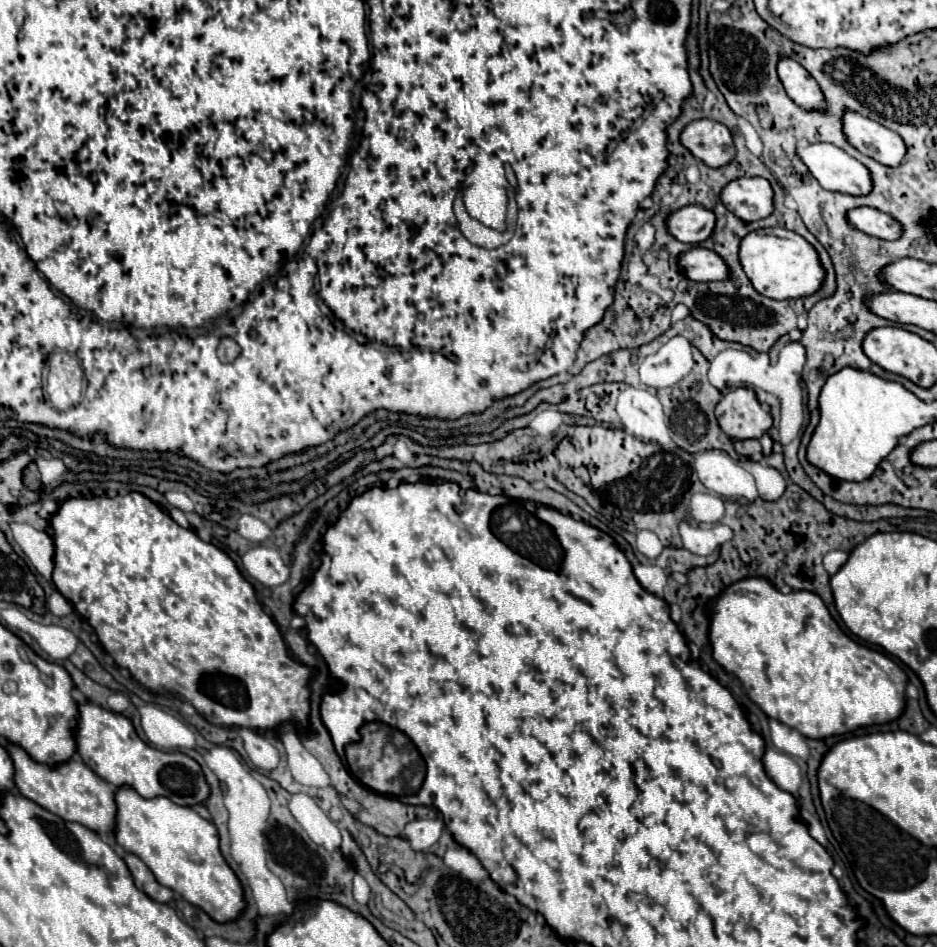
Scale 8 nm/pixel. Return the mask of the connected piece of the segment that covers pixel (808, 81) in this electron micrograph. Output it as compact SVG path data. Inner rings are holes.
M782 57L778 61L778 77L794 103L802 109L822 107L822 91L814 77L794 59Z

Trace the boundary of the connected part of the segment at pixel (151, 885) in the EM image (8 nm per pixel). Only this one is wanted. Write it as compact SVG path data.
M128 853L128 855L124 857L124 861L126 861L126 865L128 865L128 869L130 869L132 877L134 877L136 887L138 887L140 891L144 891L150 899L160 901L160 903L168 903L168 901L172 899L172 895L174 895L172 889L162 887L162 885L156 881L154 873L144 865L144 861L142 861L140 857Z

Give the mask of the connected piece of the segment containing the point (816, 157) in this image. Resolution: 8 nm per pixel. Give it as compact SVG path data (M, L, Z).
M798 143L796 155L828 191L850 195L866 195L870 191L866 167L832 143Z

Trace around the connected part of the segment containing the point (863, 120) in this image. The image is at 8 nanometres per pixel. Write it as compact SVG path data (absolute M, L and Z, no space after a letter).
M850 109L842 115L842 133L852 147L882 165L896 167L906 153L906 145L898 133Z

